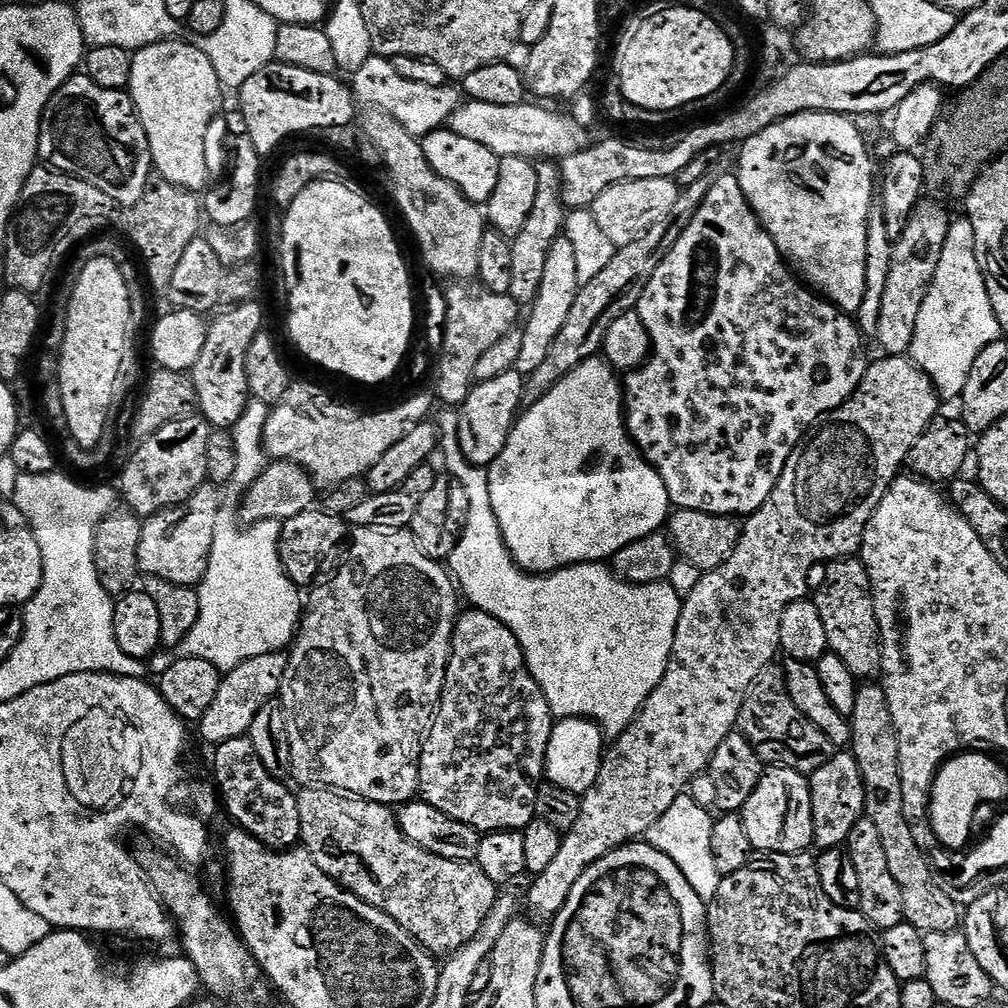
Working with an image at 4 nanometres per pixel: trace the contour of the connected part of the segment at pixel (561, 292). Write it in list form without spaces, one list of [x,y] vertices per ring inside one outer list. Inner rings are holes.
[[[567,238],[554,242],[550,250],[550,258],[546,258],[546,271],[542,277],[542,286],[536,295],[536,301],[530,306],[532,312],[522,324],[521,353],[515,365],[515,371],[529,374],[536,370],[546,358],[550,346],[554,346],[554,338],[558,338],[558,330],[562,330],[566,318],[570,315],[570,306],[574,306],[574,298],[580,292],[578,282],[578,265],[574,262],[574,246],[570,246]]]

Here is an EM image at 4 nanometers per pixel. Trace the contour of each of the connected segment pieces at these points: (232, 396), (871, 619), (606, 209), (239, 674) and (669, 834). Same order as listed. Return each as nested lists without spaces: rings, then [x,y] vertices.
[[[251,300],[245,304],[233,304],[215,321],[209,323],[206,346],[192,367],[191,378],[196,391],[199,415],[213,429],[235,429],[250,399],[246,378],[246,354],[250,354],[250,342],[265,327],[264,308],[260,302]]]
[[[845,558],[831,561],[823,572],[824,581],[816,596],[814,592],[814,603],[822,618],[822,626],[826,626],[831,655],[842,658],[842,662],[846,662],[846,670],[850,670],[857,681],[871,681],[881,675],[884,659],[880,645],[880,627],[874,610],[872,583],[866,566],[859,558]]]
[[[638,178],[618,182],[610,186],[610,190],[602,190],[602,194],[594,198],[590,211],[594,222],[598,222],[602,234],[606,234],[612,244],[617,248],[630,246],[630,242],[650,230],[650,226],[655,226],[657,222],[662,222],[662,218],[670,216],[674,202],[678,202],[680,197],[680,189],[675,179]]]
[[[284,650],[258,654],[258,658],[250,658],[227,672],[221,679],[218,694],[214,703],[210,705],[210,710],[206,710],[206,714],[198,722],[200,736],[209,746],[230,742],[239,736],[247,736],[258,710],[262,710],[266,702],[279,697],[288,658],[289,653]]]
[[[688,794],[679,796],[674,806],[670,806],[670,810],[666,810],[666,814],[662,814],[662,818],[654,822],[654,826],[650,826],[646,840],[653,848],[657,848],[662,854],[671,858],[674,866],[682,870],[686,882],[690,882],[694,894],[698,894],[698,898],[707,902],[714,898],[714,894],[718,894],[718,886],[722,879],[714,862],[714,854],[711,852],[714,816],[698,801],[691,800],[690,796]]]

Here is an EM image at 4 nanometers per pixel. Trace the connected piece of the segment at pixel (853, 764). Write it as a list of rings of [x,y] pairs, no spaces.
[[[837,751],[826,762],[826,766],[818,766],[816,772],[811,773],[812,809],[814,810],[814,844],[817,849],[839,848],[847,845],[850,830],[864,816],[866,790],[862,770],[858,770],[858,762],[851,751]]]

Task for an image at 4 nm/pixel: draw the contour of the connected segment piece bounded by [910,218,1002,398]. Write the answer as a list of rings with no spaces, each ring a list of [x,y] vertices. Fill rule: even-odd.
[[[967,218],[953,219],[946,234],[946,246],[942,246],[942,262],[938,262],[934,282],[918,314],[910,359],[931,378],[941,397],[959,397],[974,366],[974,358],[1001,336],[984,271],[976,257],[974,226],[970,226]]]

